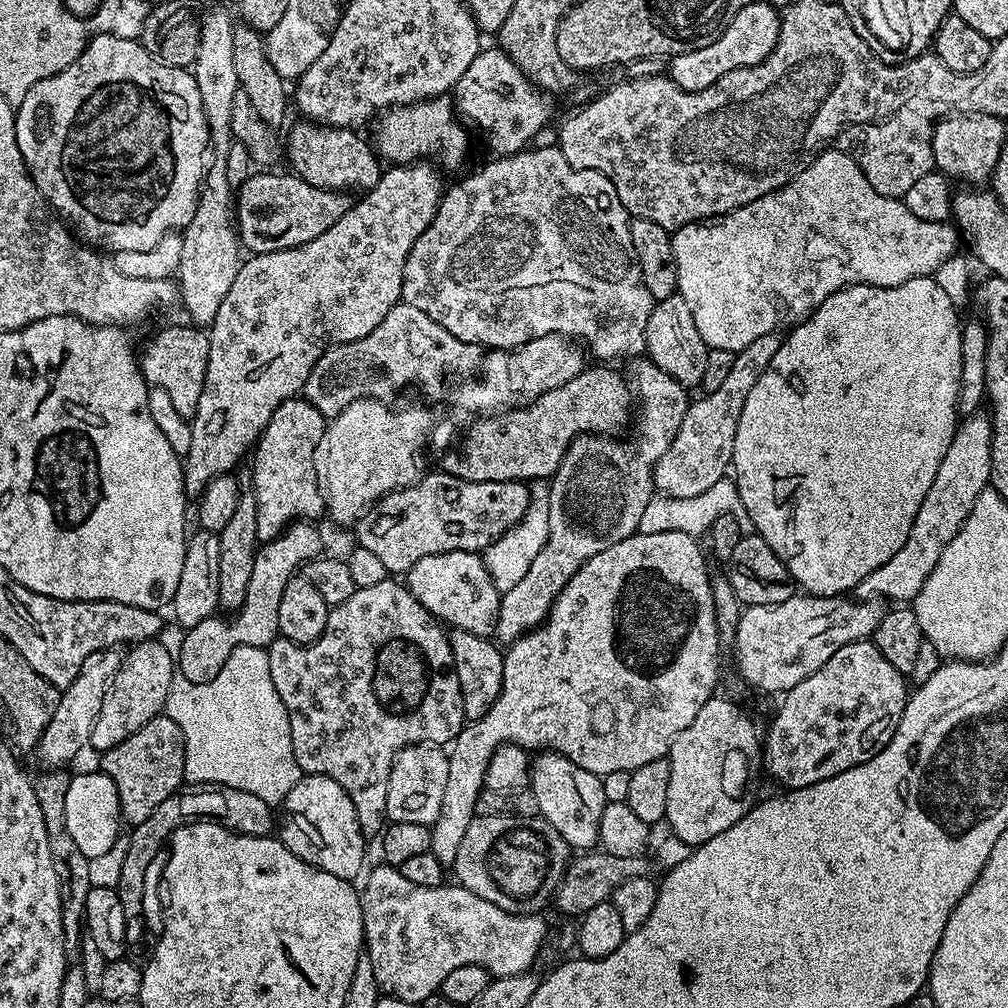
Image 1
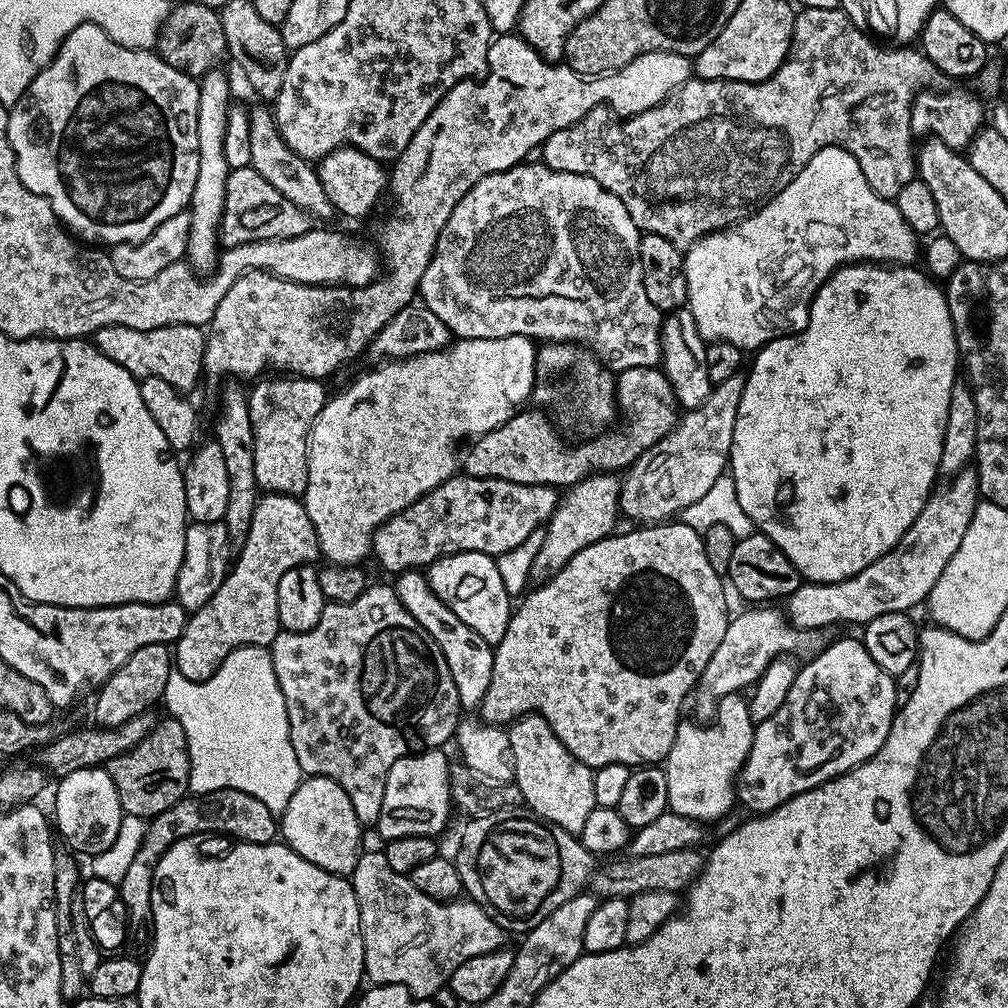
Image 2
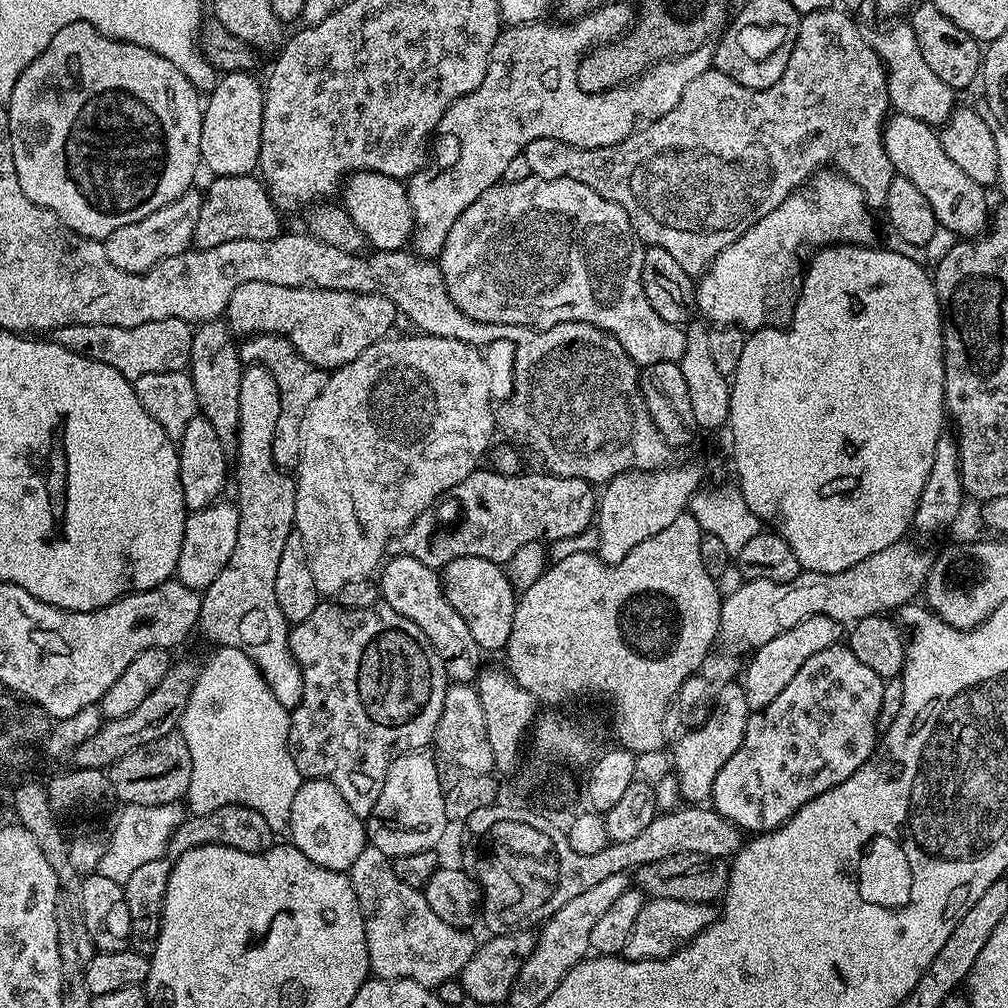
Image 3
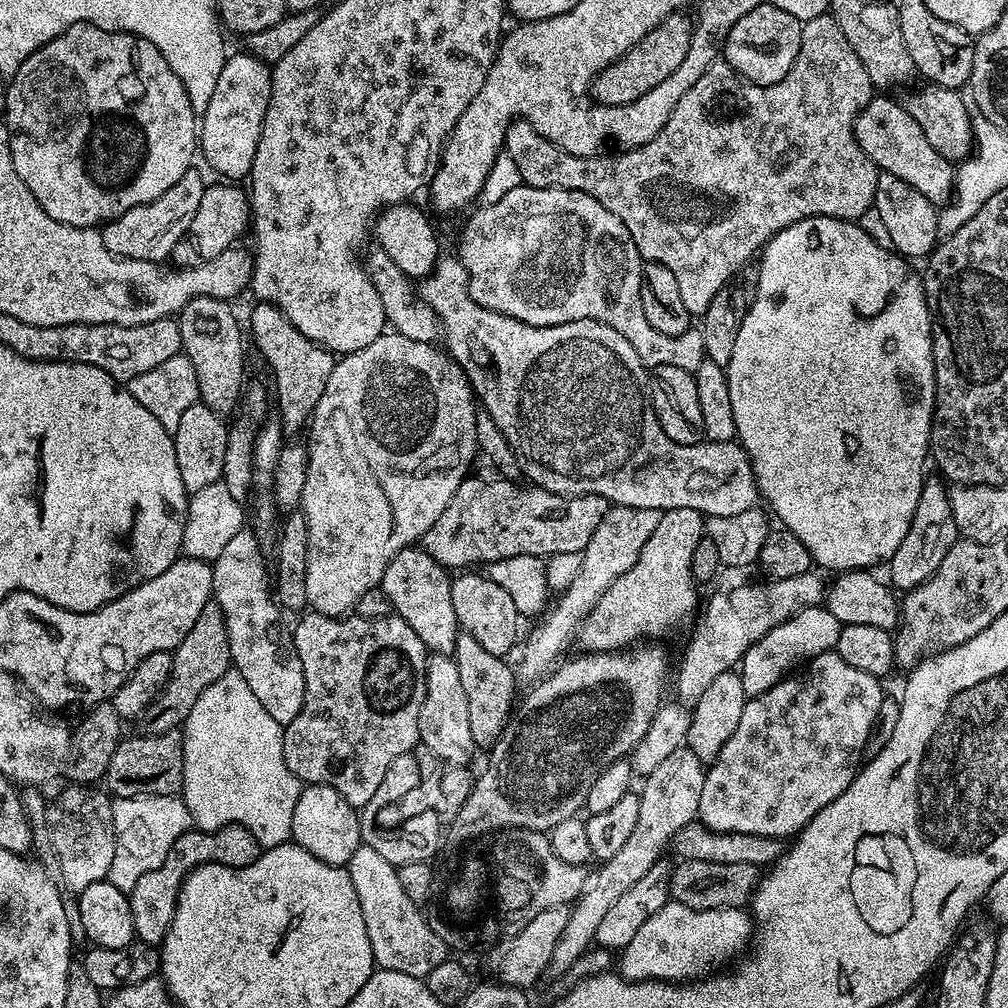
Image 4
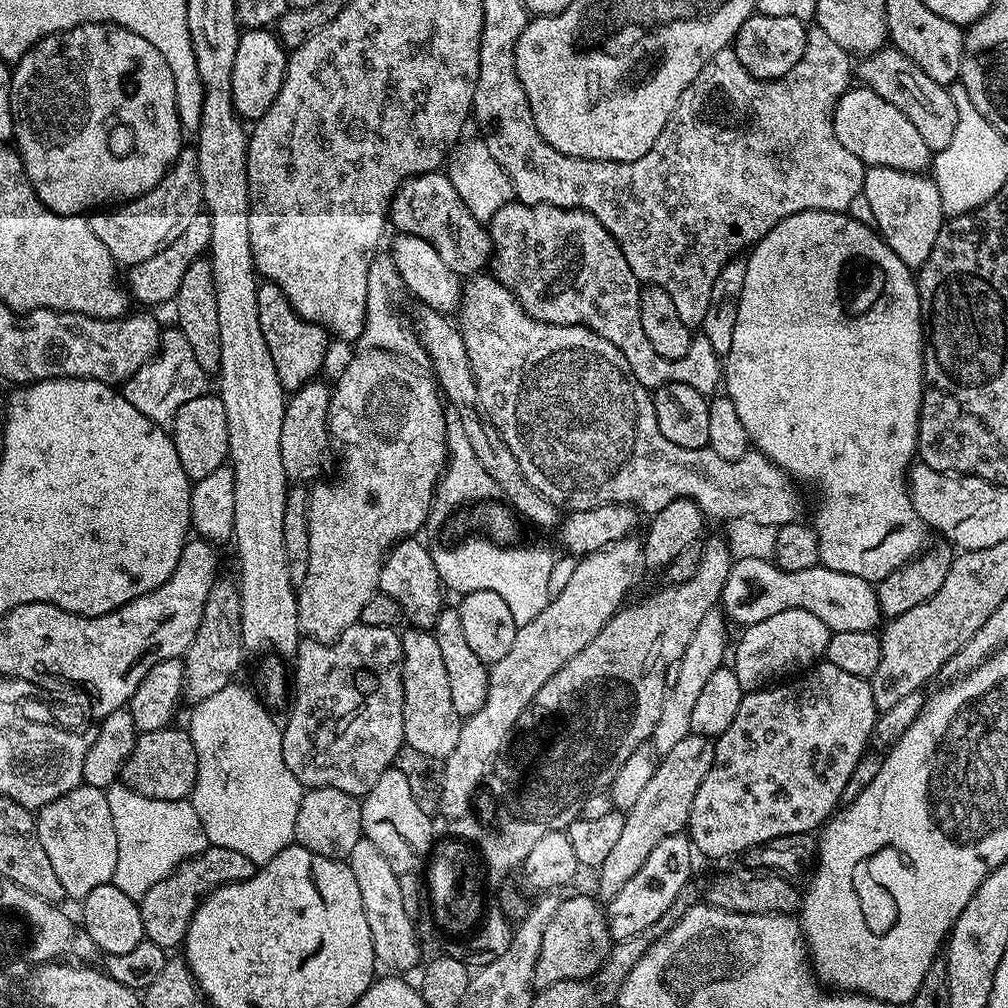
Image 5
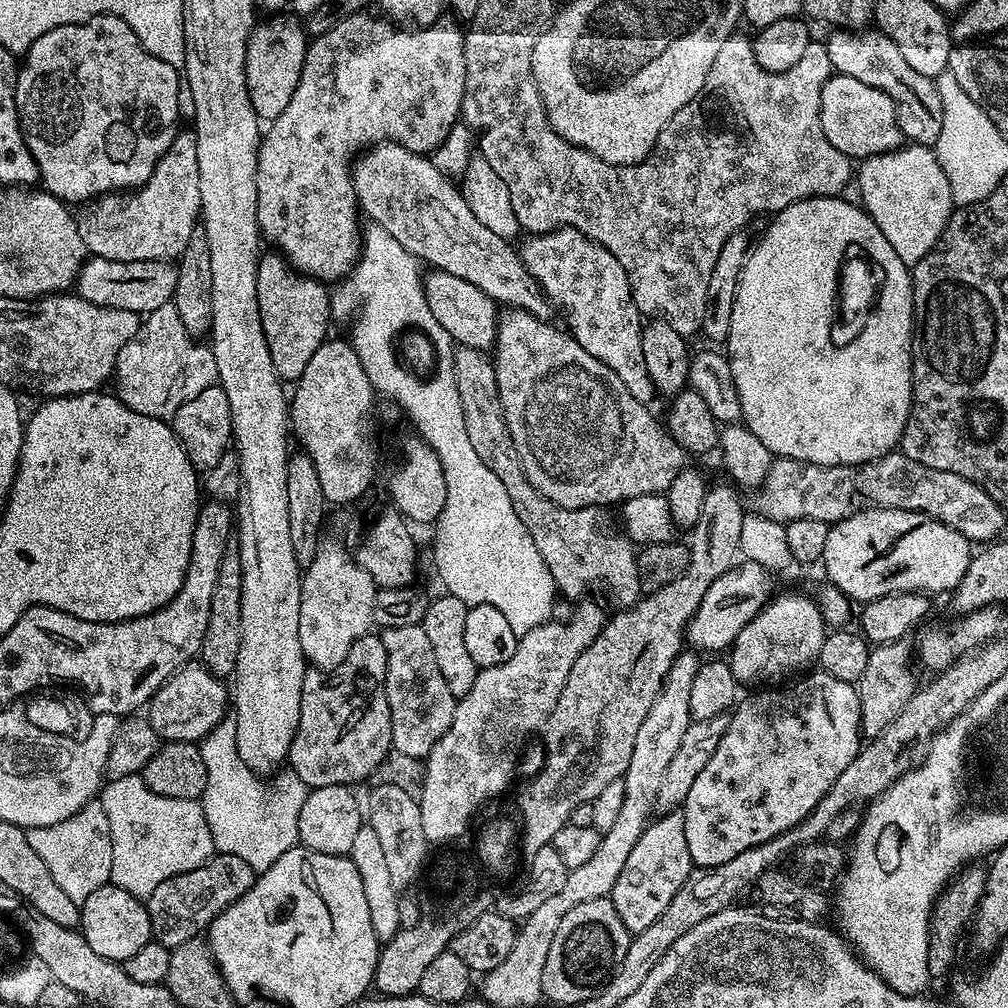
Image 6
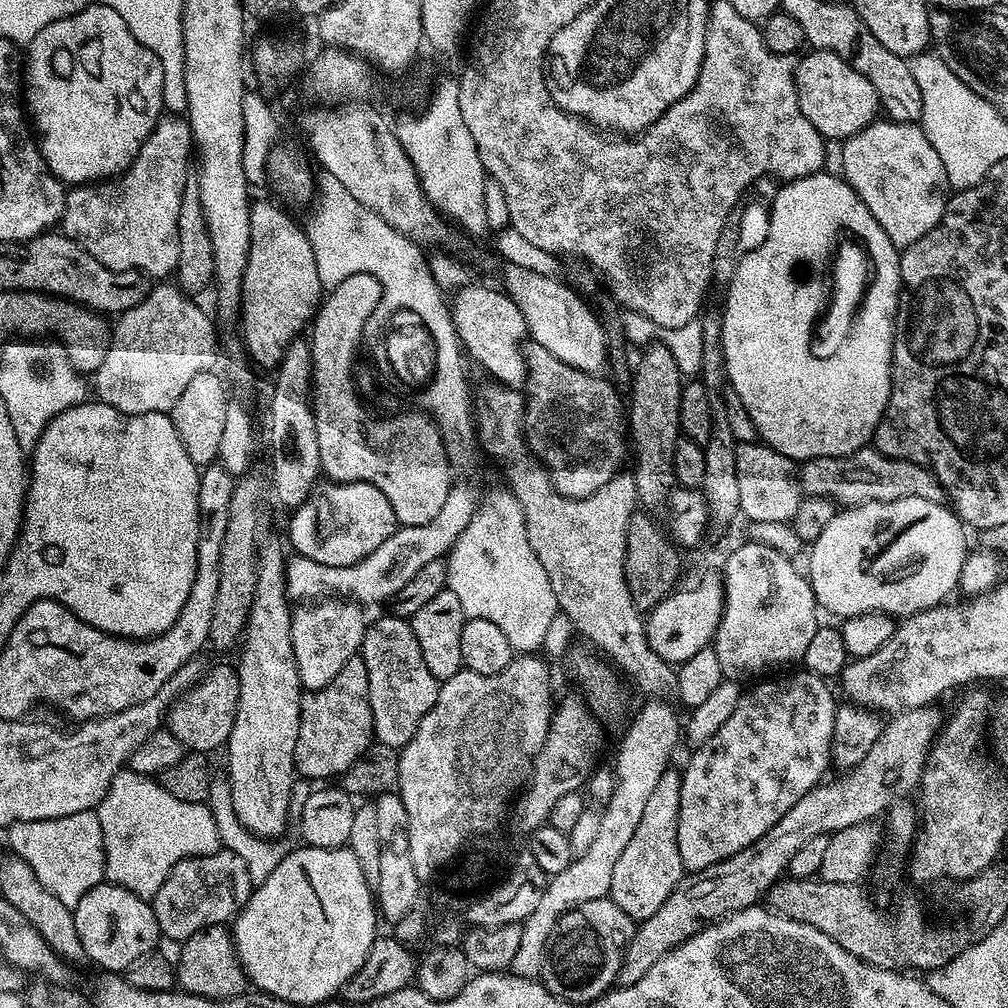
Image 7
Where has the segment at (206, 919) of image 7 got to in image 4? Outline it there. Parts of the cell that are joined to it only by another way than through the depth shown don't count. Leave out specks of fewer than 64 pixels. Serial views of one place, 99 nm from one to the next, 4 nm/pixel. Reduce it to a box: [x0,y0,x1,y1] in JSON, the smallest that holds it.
[128,824,261,945]

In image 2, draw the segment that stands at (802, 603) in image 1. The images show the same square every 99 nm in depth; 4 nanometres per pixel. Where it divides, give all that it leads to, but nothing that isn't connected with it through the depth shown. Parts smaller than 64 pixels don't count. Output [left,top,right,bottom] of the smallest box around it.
[697,606,813,699]

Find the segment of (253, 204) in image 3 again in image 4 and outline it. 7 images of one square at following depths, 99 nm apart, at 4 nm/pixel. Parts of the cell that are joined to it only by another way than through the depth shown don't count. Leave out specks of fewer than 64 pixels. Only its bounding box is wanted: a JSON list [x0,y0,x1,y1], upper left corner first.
[170,182,250,268]

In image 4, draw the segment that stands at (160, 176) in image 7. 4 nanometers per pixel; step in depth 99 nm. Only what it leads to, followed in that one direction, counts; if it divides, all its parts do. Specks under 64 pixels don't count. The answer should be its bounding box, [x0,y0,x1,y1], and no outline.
[100,170,206,261]

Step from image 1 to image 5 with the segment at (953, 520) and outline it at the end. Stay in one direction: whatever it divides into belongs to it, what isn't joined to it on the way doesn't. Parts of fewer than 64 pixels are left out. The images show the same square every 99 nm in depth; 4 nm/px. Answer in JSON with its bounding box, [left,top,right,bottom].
[650,609,730,754]

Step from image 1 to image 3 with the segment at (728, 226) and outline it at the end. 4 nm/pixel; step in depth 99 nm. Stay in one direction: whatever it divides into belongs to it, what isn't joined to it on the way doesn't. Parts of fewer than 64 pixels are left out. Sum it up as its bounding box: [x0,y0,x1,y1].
[696,170,876,330]

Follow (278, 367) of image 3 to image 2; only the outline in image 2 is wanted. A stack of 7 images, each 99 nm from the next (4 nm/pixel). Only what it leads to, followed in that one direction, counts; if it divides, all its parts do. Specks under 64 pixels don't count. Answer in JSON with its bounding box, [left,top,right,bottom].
[248,376,330,498]

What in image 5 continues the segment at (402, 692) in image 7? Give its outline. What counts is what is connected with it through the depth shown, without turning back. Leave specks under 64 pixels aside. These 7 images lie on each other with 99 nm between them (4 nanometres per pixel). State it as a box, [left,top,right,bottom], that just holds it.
[403,629,463,761]

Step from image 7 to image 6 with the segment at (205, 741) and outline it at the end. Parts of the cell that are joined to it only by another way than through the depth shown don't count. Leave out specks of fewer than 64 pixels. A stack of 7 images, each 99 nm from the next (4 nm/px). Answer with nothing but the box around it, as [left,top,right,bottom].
[146,662,230,744]

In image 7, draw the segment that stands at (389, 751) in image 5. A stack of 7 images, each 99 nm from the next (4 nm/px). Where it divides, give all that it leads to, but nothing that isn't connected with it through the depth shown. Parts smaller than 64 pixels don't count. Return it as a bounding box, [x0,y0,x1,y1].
[294,686,374,782]

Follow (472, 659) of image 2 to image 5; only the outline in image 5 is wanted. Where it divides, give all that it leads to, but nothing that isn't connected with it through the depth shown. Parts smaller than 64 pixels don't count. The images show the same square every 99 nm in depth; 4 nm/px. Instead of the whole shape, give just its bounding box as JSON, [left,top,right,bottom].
[379,538,446,629]

